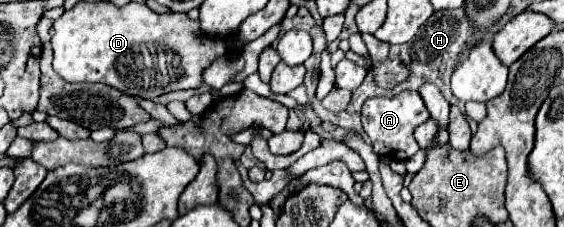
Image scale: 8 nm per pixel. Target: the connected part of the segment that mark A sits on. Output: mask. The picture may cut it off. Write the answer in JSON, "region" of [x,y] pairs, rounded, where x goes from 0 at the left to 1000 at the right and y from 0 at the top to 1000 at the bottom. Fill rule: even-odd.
{"region":[[[711,401],[700,427],[668,419],[668,427],[651,436],[644,454],[640,524],[644,524],[644,568],[658,612],[658,648],[665,683],[679,683],[679,692],[704,700],[704,709],[722,709],[743,665],[743,639],[736,621],[736,568],[739,551],[761,524],[761,498],[739,401]]]}

